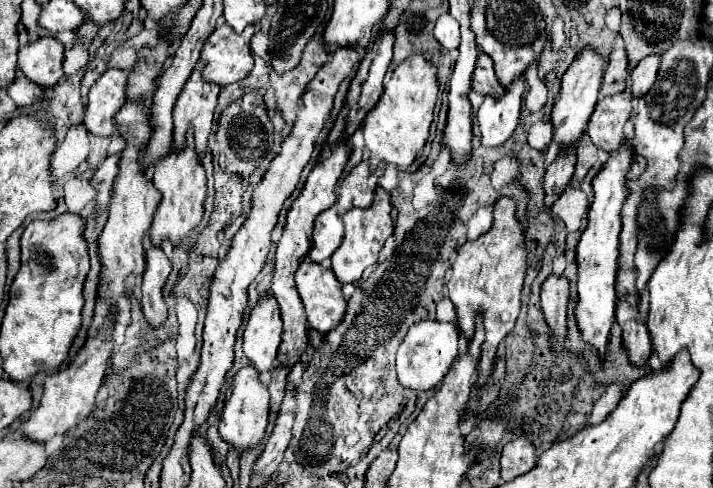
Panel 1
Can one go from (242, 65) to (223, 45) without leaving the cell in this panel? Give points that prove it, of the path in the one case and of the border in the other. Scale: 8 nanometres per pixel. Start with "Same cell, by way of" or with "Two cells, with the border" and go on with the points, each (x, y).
Same cell, by way of (228, 59)

